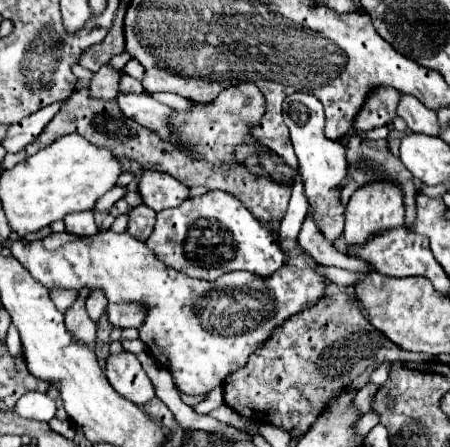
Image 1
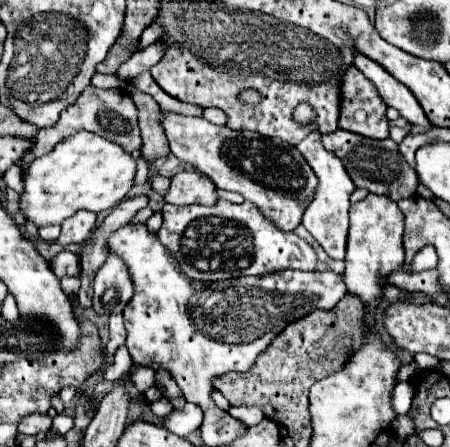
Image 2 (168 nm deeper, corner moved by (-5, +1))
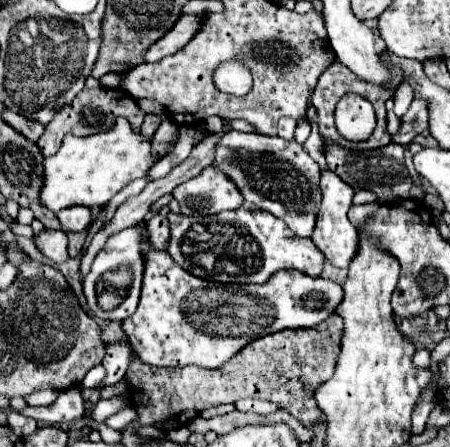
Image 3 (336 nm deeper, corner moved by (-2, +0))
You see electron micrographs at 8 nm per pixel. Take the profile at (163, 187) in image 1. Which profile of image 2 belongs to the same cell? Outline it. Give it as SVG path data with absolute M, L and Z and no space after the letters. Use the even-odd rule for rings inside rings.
M177 172L171 178L171 186L163 196L165 204L189 206L189 204L205 204L211 206L217 202L215 184L211 178L199 172Z

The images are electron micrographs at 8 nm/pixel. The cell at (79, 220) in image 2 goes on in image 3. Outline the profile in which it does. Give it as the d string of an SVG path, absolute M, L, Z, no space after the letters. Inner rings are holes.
M68 207L68 211L56 213L64 231L84 231L92 221L88 207Z

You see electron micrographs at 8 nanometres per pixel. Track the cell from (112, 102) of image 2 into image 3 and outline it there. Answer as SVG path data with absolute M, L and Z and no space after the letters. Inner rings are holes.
M102 87L80 91L80 95L76 95L76 99L72 103L68 103L68 107L62 107L54 115L52 123L48 123L44 135L38 139L38 147L40 147L42 155L44 157L54 155L60 149L62 139L64 139L66 133L72 133L72 135L78 135L78 137L86 137L86 135L94 135L94 133L106 131L110 125L114 125L114 119L118 115L126 117L130 121L130 125L136 131L140 131L140 125L144 121L144 113L140 111L140 107L136 105L136 101L130 95L122 95L118 91L120 89L102 89Z

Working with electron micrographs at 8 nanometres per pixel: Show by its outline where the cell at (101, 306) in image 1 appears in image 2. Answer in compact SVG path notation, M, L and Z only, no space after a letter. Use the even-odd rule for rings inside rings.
M109 256L107 262L99 268L99 272L95 276L93 308L97 312L121 312L131 296L133 296L133 284L131 284L131 278L129 278L125 262L121 258L117 258L117 256ZM109 288L115 288L117 294L119 294L119 302L115 306L111 306L111 308L101 304L101 296Z

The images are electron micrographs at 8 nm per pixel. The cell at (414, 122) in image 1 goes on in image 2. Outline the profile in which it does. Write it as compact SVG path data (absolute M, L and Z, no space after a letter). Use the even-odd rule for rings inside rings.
M355 54L355 62L353 62L369 80L375 82L381 98L387 102L387 106L393 106L395 110L399 110L399 114L403 118L407 118L413 126L419 128L431 128L431 122L427 122L427 116L423 114L423 108L419 106L419 102L413 98L411 90L407 86L403 86L401 82L397 82L391 74L387 74L387 70L383 70L383 66L379 66L377 62Z

